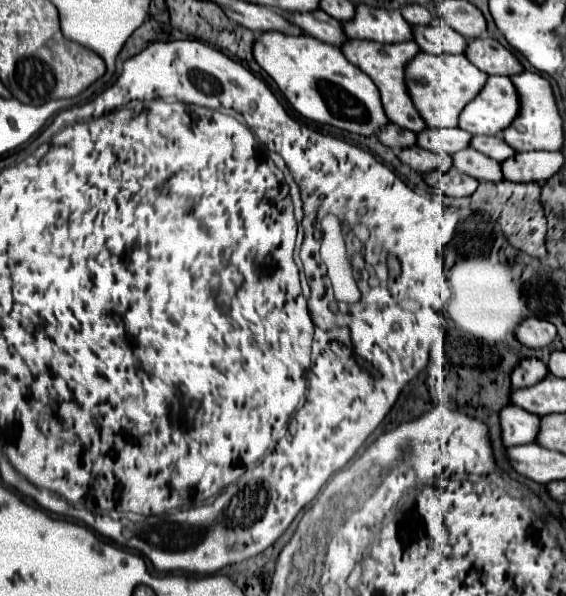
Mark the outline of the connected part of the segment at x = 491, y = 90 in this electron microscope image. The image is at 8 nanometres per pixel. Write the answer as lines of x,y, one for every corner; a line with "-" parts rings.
490,76
482,94
462,110
460,128
470,134
496,136
506,130
520,112
518,92
508,76

